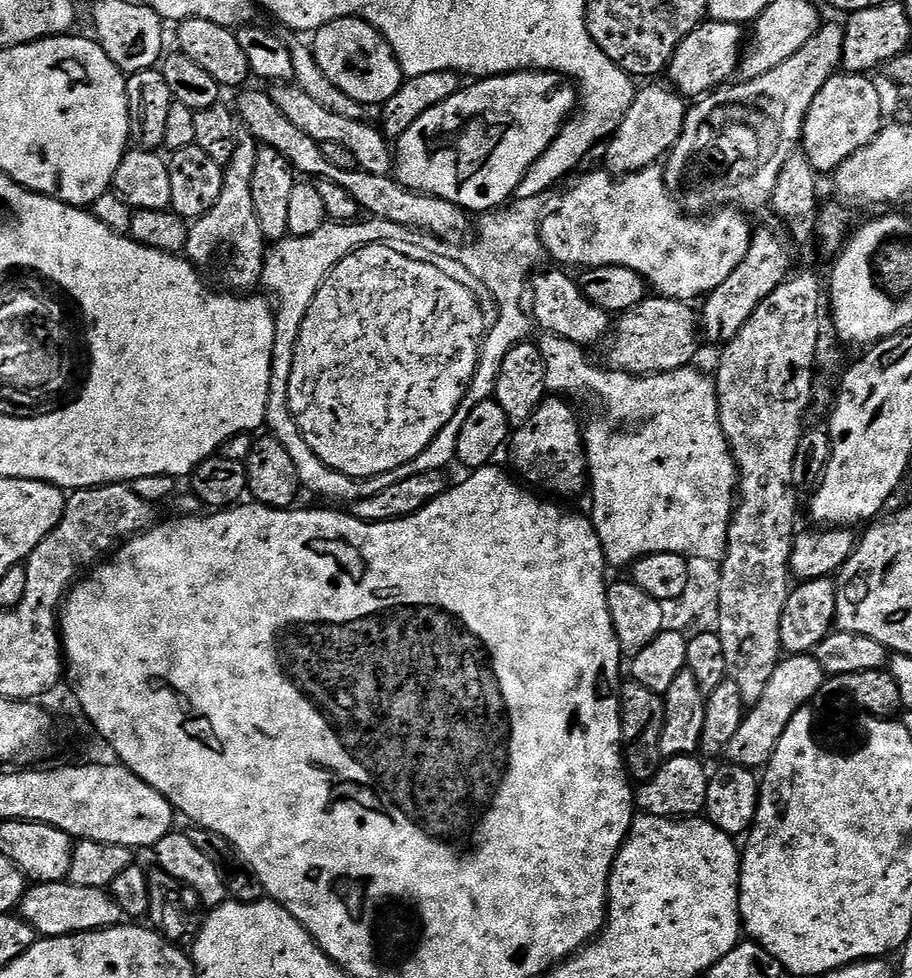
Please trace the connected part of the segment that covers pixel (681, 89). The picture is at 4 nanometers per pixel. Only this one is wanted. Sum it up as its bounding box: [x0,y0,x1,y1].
[666,19,746,98]

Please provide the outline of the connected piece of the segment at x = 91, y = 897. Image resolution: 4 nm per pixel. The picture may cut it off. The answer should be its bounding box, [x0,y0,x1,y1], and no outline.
[19,882,125,937]

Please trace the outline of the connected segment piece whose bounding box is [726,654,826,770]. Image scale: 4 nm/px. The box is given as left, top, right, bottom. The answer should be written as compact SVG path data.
M785 655L774 670L762 698L758 698L758 702L745 711L742 726L738 726L728 747L727 759L731 763L741 764L743 768L763 769L778 746L778 738L782 738L786 726L790 726L790 718L794 718L798 710L806 708L816 698L825 679L826 674L815 655Z

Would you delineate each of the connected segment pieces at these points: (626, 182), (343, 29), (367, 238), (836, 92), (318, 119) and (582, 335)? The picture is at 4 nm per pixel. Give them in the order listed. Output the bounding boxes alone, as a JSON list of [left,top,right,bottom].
[[540,166,754,302],[310,16,404,105],[260,218,406,500],[802,74,886,174],[270,82,394,175],[530,271,610,346]]

